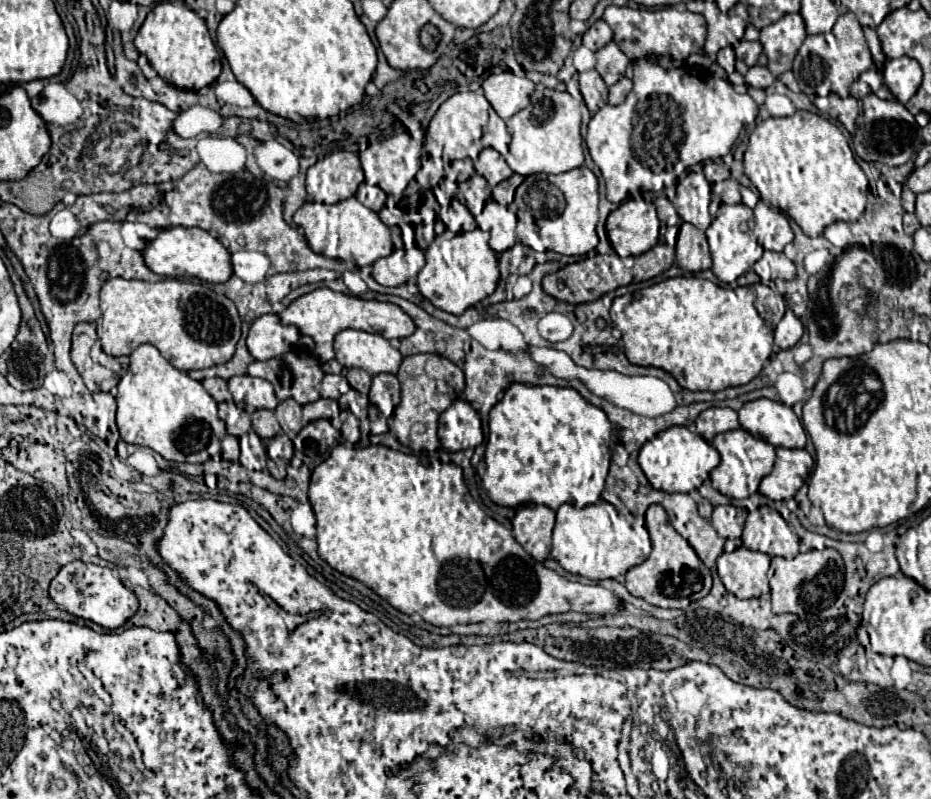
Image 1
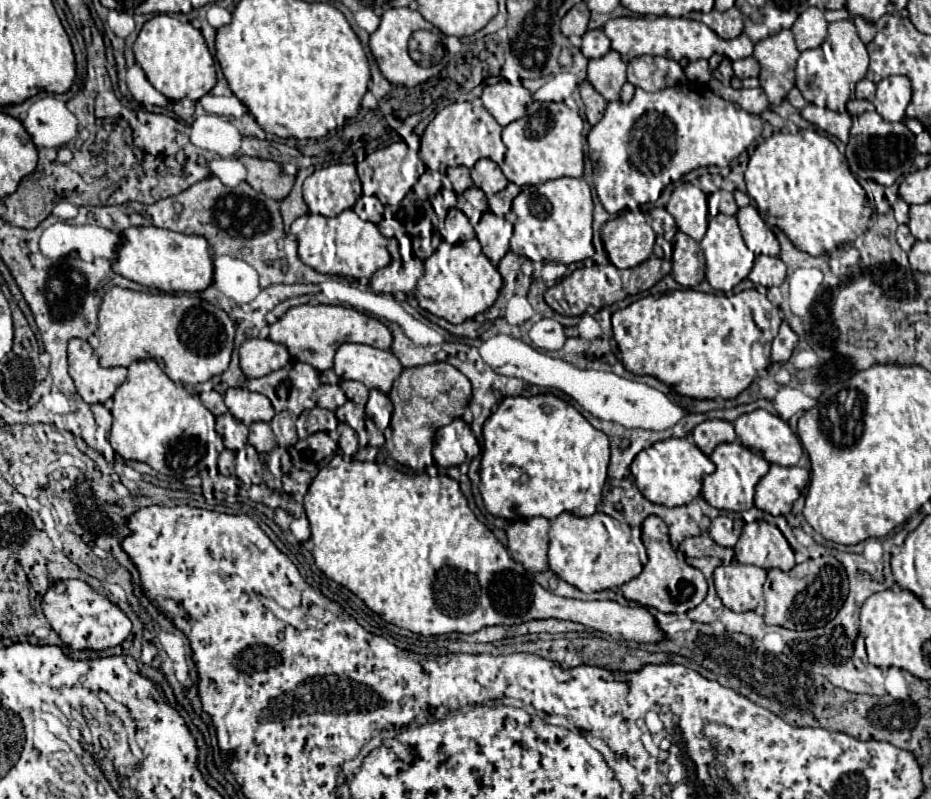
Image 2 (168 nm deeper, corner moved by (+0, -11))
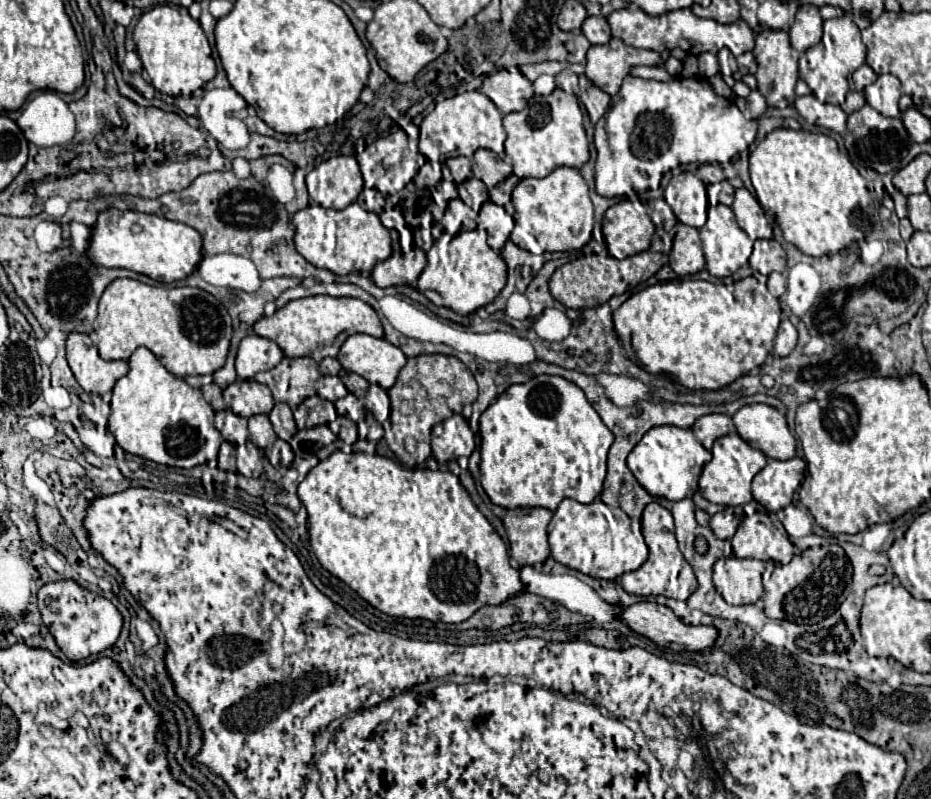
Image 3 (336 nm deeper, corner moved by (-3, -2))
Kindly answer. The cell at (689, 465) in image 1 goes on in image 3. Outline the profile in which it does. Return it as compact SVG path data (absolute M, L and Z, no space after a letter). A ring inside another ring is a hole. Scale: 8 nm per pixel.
M655 426L627 456L627 466L637 482L655 498L683 500L697 490L697 482L703 466L711 460L711 452L705 450L693 436L691 428Z

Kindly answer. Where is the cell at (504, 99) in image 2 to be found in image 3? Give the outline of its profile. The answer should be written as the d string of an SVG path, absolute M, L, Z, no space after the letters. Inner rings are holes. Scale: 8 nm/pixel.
M499 70L483 80L481 92L493 100L501 114L523 110L533 96L533 86L523 74Z

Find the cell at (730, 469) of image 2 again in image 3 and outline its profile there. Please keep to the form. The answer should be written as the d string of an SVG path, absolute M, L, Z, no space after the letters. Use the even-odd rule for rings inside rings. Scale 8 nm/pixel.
M729 434L717 438L711 448L711 462L703 466L703 474L699 478L699 492L705 500L721 506L739 506L753 500L751 496L751 480L753 476L765 468L767 458L763 452L753 450L739 434Z

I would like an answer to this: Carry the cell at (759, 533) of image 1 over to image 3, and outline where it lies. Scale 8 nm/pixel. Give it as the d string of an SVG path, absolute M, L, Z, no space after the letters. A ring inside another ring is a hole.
M753 514L747 516L737 534L731 538L733 554L737 558L757 558L757 560L775 560L775 562L789 562L793 558L793 544L775 524L769 520L767 514Z

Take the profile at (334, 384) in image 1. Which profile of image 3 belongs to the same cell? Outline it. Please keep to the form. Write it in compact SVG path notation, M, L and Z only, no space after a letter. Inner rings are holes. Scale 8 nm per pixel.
M321 376L315 384L315 390L317 390L317 396L321 396L329 402L335 402L335 400L349 394L347 388L343 386L343 382L337 376Z

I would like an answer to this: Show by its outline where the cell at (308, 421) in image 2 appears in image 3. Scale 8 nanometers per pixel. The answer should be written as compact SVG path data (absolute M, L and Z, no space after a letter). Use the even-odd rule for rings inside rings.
M311 396L303 400L295 410L295 422L299 428L313 428L319 424L333 424L337 420L337 412L333 402L323 400L319 396Z

